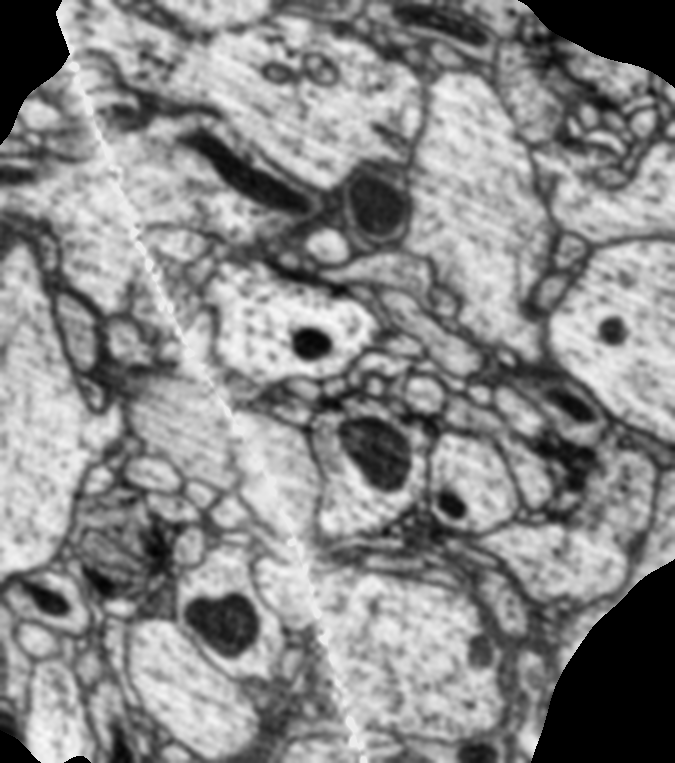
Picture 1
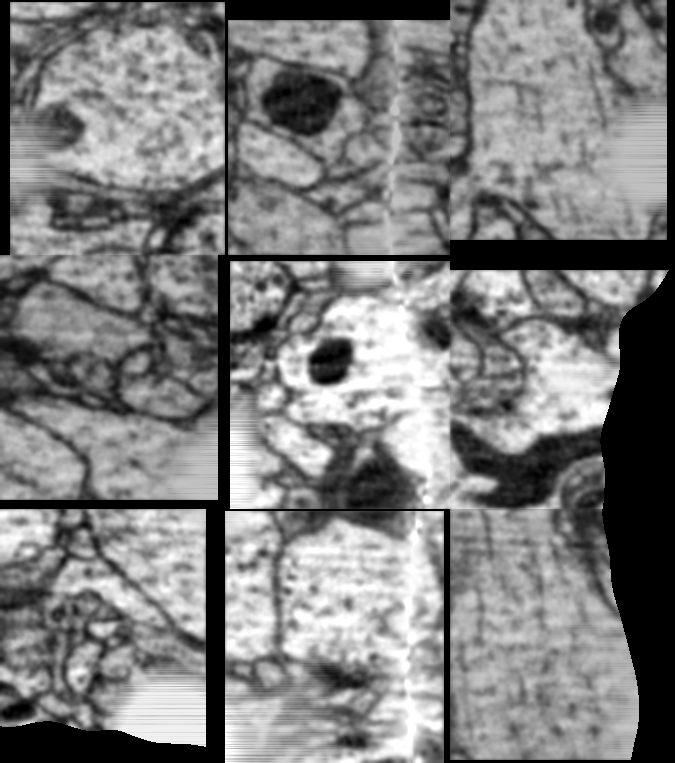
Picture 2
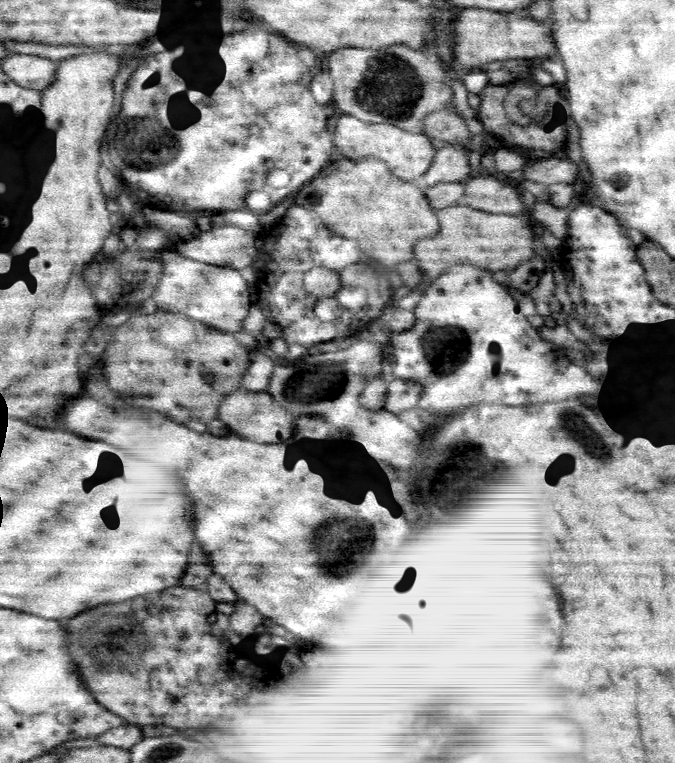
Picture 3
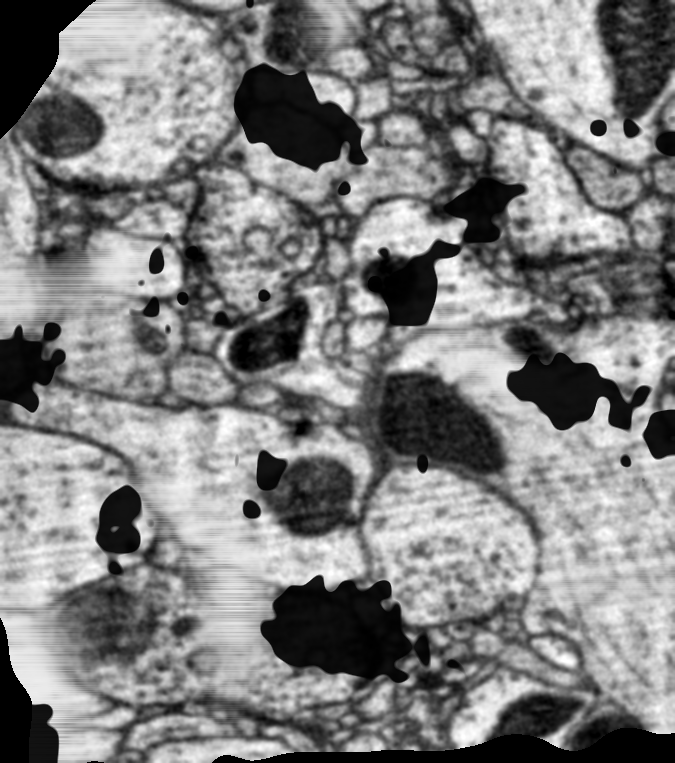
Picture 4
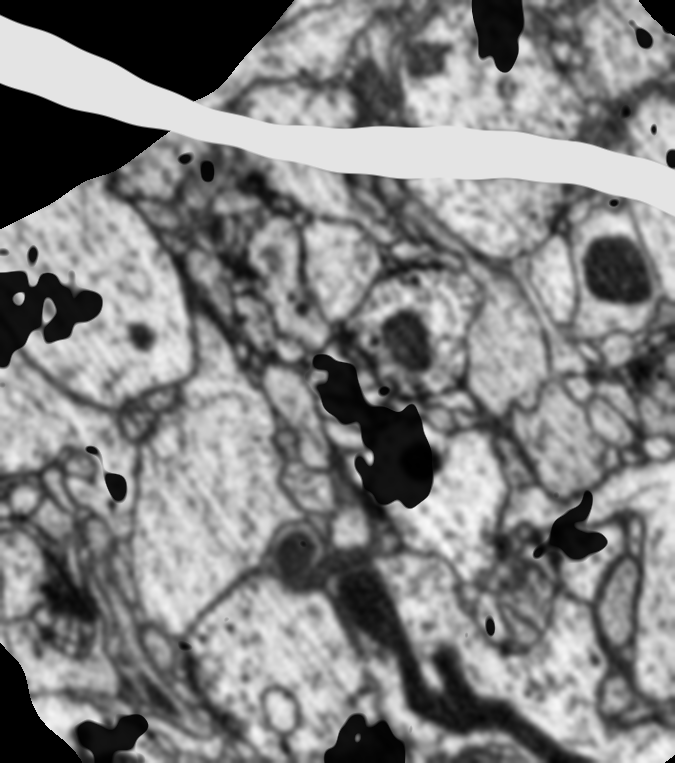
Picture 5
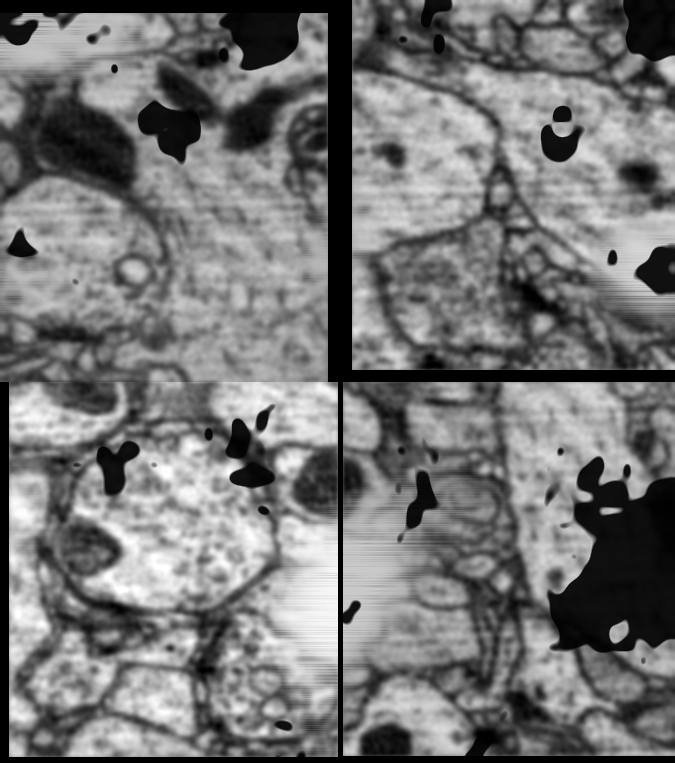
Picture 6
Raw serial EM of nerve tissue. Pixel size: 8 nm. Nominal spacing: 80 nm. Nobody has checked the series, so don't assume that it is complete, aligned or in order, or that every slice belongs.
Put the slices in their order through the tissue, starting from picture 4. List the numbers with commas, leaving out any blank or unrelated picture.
4, 3, 6, 2, 5, 1

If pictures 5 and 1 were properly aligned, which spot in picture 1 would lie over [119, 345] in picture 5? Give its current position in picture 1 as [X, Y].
[628, 313]

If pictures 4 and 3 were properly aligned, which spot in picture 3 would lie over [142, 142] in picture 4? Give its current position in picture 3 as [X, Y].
[221, 167]

